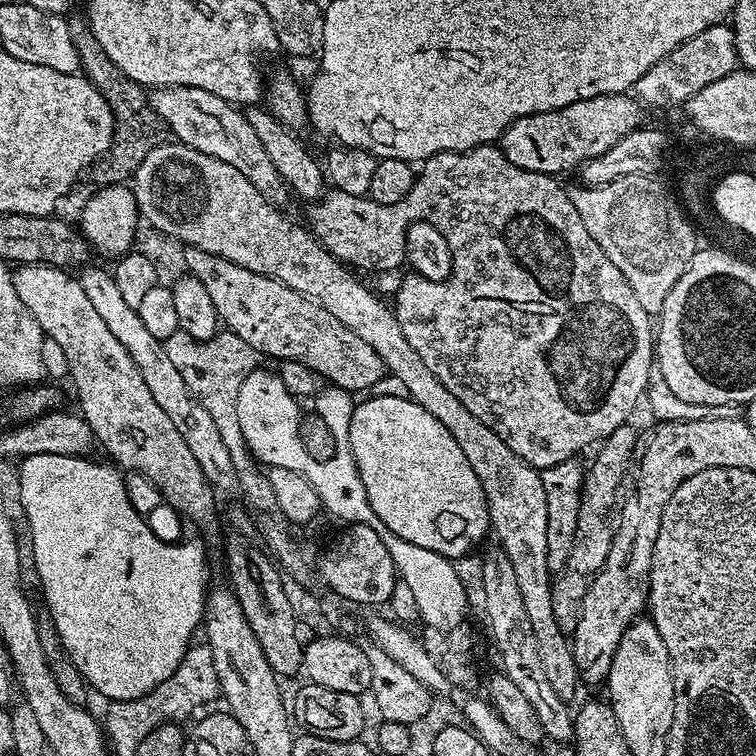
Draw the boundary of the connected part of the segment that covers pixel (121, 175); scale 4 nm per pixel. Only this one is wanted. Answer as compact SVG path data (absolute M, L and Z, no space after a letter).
M69 15L67 22L70 38L74 38L74 50L78 50L80 72L98 89L102 98L106 98L116 123L112 135L112 147L99 160L92 163L90 180L96 186L123 185L131 181L138 166L142 166L142 158L146 158L150 150L165 143L164 119L153 110L145 89L126 74L122 74L122 70L118 70L114 62L110 62L106 50L102 50L101 44L98 43L98 38L94 38L87 19L83 15L76 15Z

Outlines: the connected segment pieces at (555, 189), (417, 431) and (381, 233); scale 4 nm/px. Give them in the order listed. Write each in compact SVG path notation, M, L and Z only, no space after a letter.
M483 144L481 148L471 148L465 152L435 152L423 161L421 168L424 169L419 169L410 194L406 194L404 200L416 208L416 221L430 223L442 232L453 256L453 266L449 276L442 281L428 281L408 274L396 292L396 304L394 300L392 309L406 341L416 351L418 358L474 418L490 426L490 430L494 430L494 434L498 434L498 438L502 438L502 442L506 442L506 446L510 446L518 458L537 470L573 459L580 454L576 452L583 448L591 449L611 432L618 430L618 426L629 423L628 415L635 410L639 400L641 403L645 399L645 392L648 391L648 375L654 367L654 324L648 321L651 320L649 312L642 310L638 298L634 298L634 290L630 290L630 282L626 282L622 270L618 270L618 266L606 258L602 246L590 238L586 222L582 222L578 210L574 210L574 202L570 202L568 188L560 185L555 175L514 166L514 162L510 162L510 158L506 158L504 152L492 144Z
M369 395L367 399L360 400L355 405L349 432L357 472L361 476L363 486L366 488L366 498L369 499L374 514L385 524L386 530L393 531L398 538L404 538L406 541L412 542L414 546L422 546L423 549L436 551L447 558L466 555L475 544L483 542L484 535L489 535L488 503L486 502L486 494L482 490L482 482L478 482L478 474L474 474L474 469L470 467L470 461L466 459L466 454L462 454L458 442L454 442L454 434L450 434L450 430L446 430L446 426L442 426L442 422L438 422L438 418L432 417L427 410L422 410L422 406L418 406L413 400L374 395Z
M328 190L318 202L309 203L307 208L307 227L322 247L341 264L364 273L392 272L399 264L405 263L407 226L406 222L396 224L396 204L383 204L367 196Z

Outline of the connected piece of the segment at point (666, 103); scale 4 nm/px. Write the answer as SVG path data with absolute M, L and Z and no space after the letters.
M727 23L715 24L702 34L694 34L682 46L670 50L666 58L658 58L642 78L638 78L634 89L635 99L641 105L652 108L676 108L687 105L698 90L710 86L710 82L718 82L718 78L724 78L726 74L737 71L740 64L740 55L736 45L736 33L732 31Z

